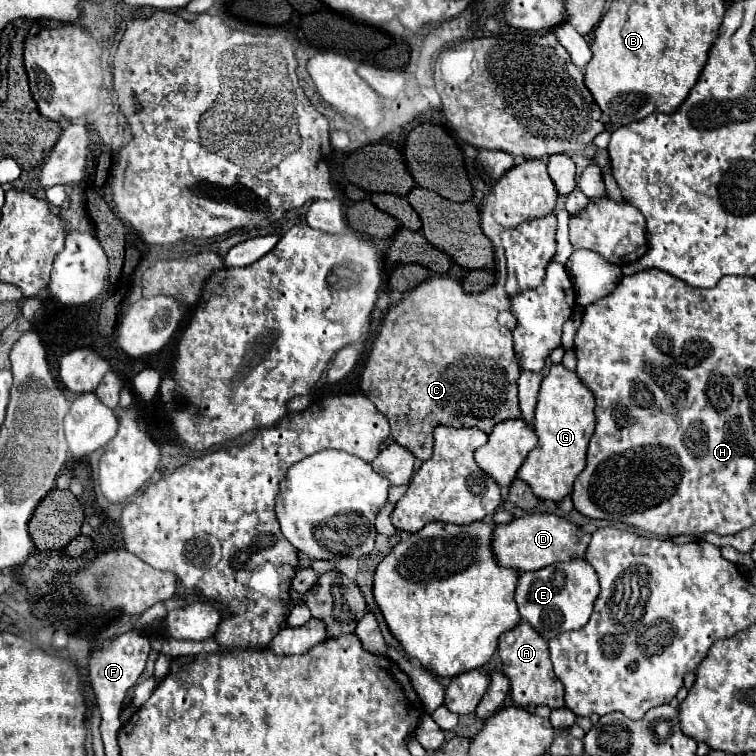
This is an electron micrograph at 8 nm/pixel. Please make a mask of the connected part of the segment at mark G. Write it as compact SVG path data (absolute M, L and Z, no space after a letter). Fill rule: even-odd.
M551 364L549 372L541 382L535 408L535 434L537 446L525 458L519 478L525 480L535 496L559 502L573 492L573 482L585 468L585 452L589 438L595 430L595 396L587 386L581 384L577 372L567 370L563 364Z

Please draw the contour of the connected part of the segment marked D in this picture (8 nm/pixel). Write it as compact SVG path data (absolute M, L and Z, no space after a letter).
M533 512L509 524L499 524L493 532L493 552L497 554L497 562L521 572L541 570L553 562L567 562L571 558L585 558L587 546L589 534L583 534L575 524L561 516L543 512Z

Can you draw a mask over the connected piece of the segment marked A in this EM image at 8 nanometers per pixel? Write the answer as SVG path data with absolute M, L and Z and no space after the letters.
M521 622L509 632L503 632L499 638L499 656L503 662L503 672L511 682L511 698L517 706L527 708L527 706L537 706L545 704L549 708L561 708L563 704L563 684L561 680L553 674L551 668L551 658L549 658L549 644L547 640L533 630L527 622Z

